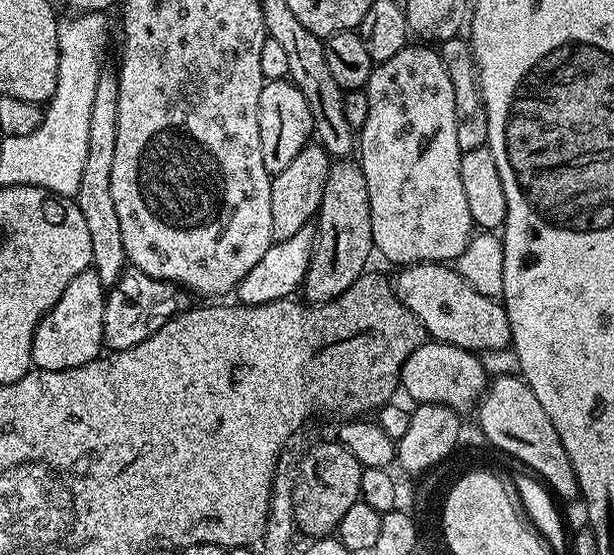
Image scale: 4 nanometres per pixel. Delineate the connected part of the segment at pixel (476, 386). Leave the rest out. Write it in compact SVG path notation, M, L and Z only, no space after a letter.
M435 340L425 341L423 346L419 346L408 357L400 373L400 386L402 390L405 390L413 398L413 403L423 404L429 402L430 404L442 404L457 412L465 412L464 410L470 409L471 406L473 409L480 399L483 398L489 381L490 375L485 370L481 359L473 351L463 350L457 346L451 346L445 342L437 342Z

